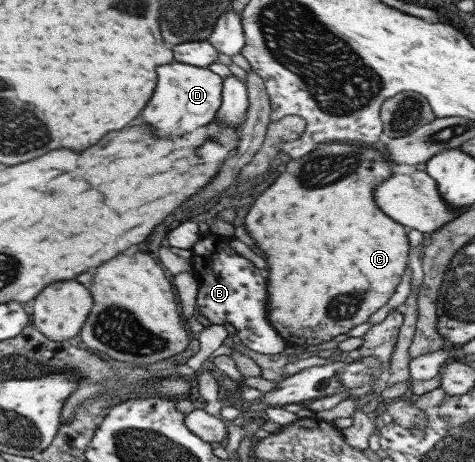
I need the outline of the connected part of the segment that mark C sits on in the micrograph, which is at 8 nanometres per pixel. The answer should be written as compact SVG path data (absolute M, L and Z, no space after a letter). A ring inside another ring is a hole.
M326 143L320 145L317 149L312 150L308 154L297 159L284 159L283 171L277 178L266 187L260 198L256 197L247 211L243 225L256 242L256 246L260 250L264 250L270 258L268 264L268 284L266 284L267 300L267 319L270 326L275 327L276 332L283 338L287 345L301 346L302 344L314 346L323 341L331 340L338 334L345 334L357 324L367 322L367 318L375 313L379 308L386 304L386 301L394 294L395 288L401 281L407 266L407 251L409 250L409 242L405 233L405 227L398 226L391 218L386 218L383 212L378 210L378 206L372 200L372 190L374 186L378 186L378 182L390 177L390 162L378 150L371 148L370 145L360 145L354 143ZM288 228L286 234L282 234L282 230Z

